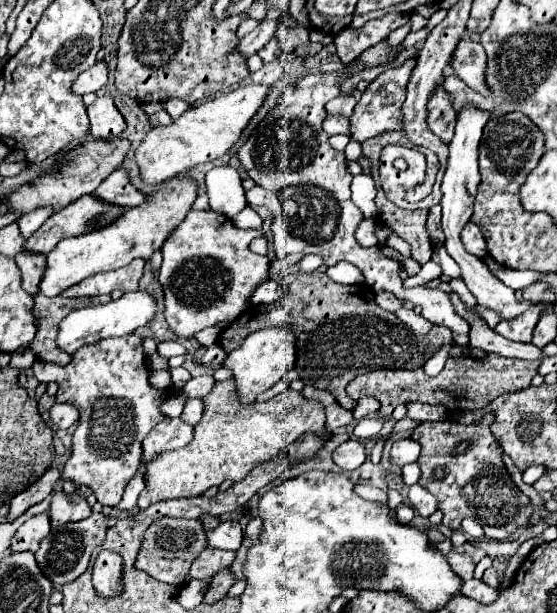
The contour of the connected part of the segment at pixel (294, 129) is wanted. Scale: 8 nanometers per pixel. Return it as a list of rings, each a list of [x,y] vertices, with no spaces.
[[[347,69],[341,73],[307,75],[295,85],[295,91],[285,91],[279,97],[279,105],[259,123],[259,127],[237,153],[247,175],[279,201],[279,207],[271,207],[275,235],[273,245],[277,257],[271,263],[269,275],[285,271],[289,265],[295,265],[309,253],[319,255],[327,267],[339,261],[349,261],[363,271],[365,283],[371,289],[385,289],[403,301],[425,307],[425,311],[421,311],[425,319],[435,325],[449,327],[454,345],[467,346],[469,323],[453,311],[445,291],[423,287],[405,289],[399,277],[401,265],[395,259],[385,257],[379,247],[361,247],[355,239],[355,229],[363,221],[363,213],[351,201],[349,185],[353,177],[347,171],[345,155],[329,145],[329,137],[321,127],[323,119],[327,117],[325,103],[341,93],[339,85],[347,75]]]

